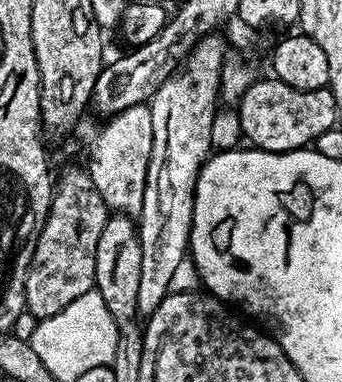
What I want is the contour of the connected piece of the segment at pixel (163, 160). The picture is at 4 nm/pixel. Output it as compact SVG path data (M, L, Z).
M210 31L200 37L197 46L183 62L183 71L168 77L148 101L151 111L151 163L147 167L147 187L143 207L136 214L137 234L143 251L139 275L138 314L148 319L169 293L170 280L178 264L187 258L193 196L197 194L197 176L211 156L212 121L219 110L221 68L227 56L225 41Z

